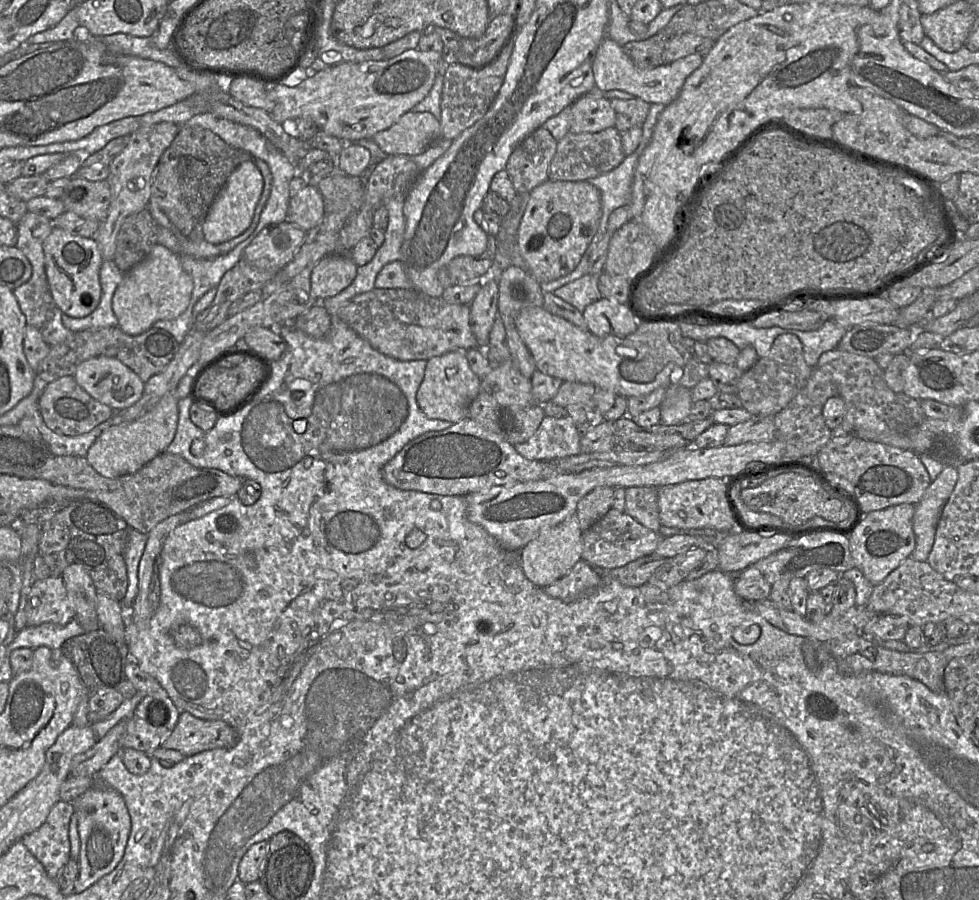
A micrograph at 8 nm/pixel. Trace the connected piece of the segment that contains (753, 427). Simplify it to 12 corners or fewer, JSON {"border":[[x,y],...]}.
{"border":[[774,417],[729,427],[724,445],[775,440]]}

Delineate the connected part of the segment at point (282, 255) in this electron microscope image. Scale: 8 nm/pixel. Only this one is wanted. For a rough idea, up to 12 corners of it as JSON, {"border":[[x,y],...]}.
{"border":[[286,221],[263,228],[242,260],[267,271],[293,260],[306,232]]}

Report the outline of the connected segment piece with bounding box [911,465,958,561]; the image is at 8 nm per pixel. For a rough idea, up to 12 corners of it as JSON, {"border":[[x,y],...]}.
{"border":[[945,465],[915,505],[911,557],[927,561],[958,480]]}

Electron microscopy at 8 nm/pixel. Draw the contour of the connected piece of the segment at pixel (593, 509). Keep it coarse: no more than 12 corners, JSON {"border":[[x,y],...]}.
{"border":[[599,486],[578,502],[583,533],[613,507],[614,488]]}

